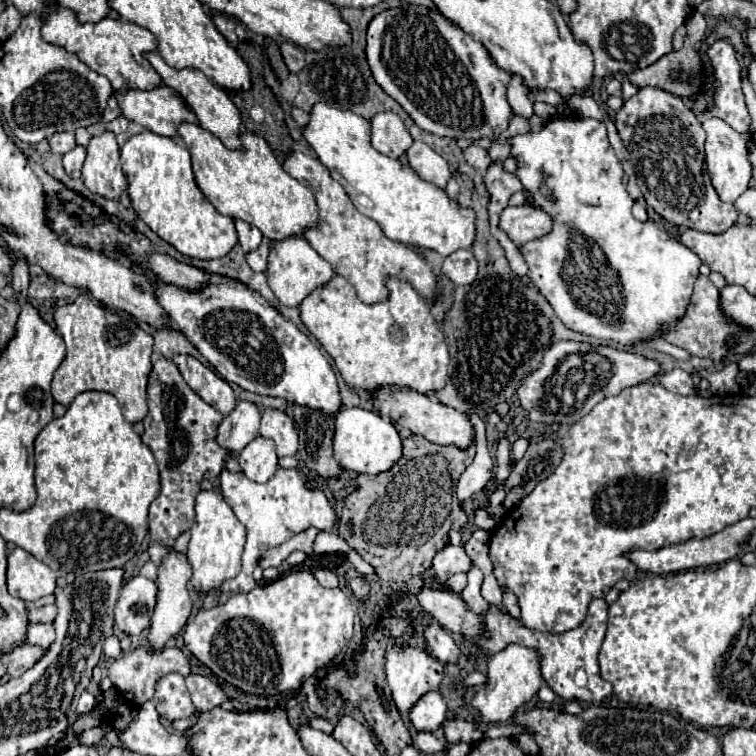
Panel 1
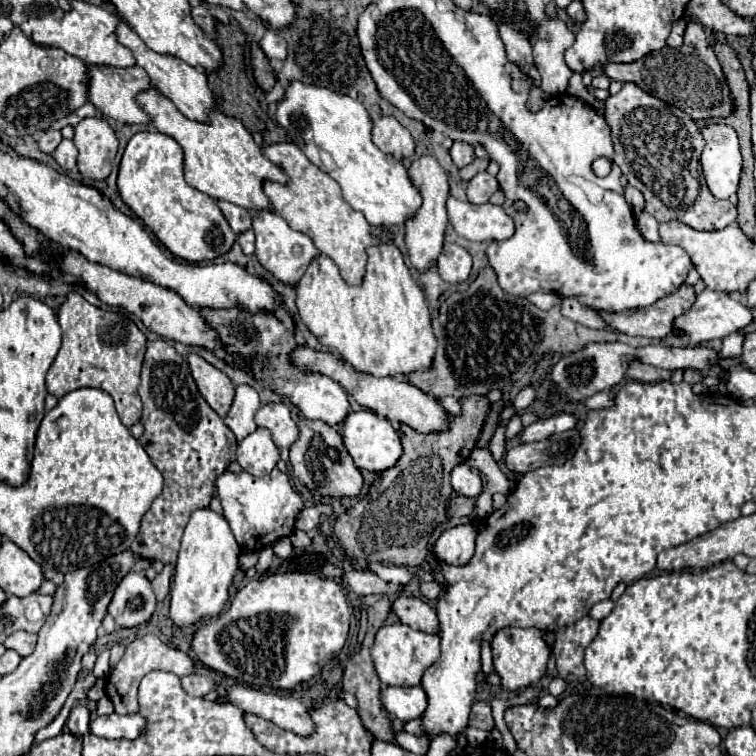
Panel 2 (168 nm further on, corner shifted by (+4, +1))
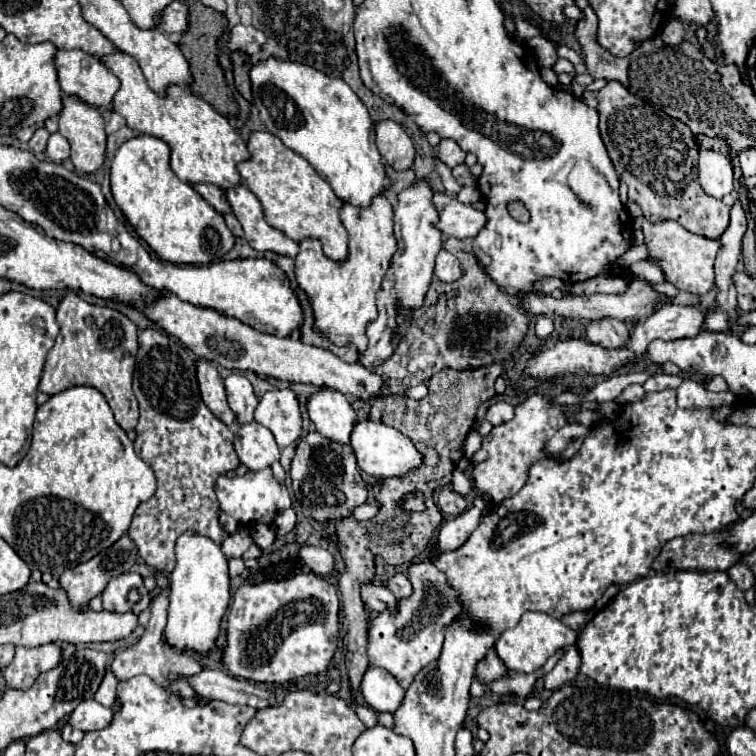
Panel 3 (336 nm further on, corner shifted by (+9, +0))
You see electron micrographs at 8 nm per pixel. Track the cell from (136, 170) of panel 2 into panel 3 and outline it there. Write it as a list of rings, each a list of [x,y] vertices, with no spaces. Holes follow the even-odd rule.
[[[143,134],[127,140],[115,154],[111,164],[111,192],[117,206],[123,210],[135,232],[157,252],[157,256],[165,262],[173,264],[209,264],[221,260],[235,244],[233,234],[225,226],[223,216],[209,204],[205,198],[189,184],[177,178],[177,174],[169,166],[171,148],[155,136]]]

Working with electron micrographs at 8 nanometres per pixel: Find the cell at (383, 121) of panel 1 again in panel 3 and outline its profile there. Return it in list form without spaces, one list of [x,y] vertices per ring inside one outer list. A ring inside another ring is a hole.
[[[381,120],[377,122],[375,132],[377,132],[375,142],[383,160],[391,164],[395,170],[411,168],[415,158],[415,148],[405,130],[393,120]]]

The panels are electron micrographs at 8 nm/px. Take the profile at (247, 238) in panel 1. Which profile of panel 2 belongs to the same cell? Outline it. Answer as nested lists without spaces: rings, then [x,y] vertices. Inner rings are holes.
[[[218,201],[218,207],[222,209],[222,213],[228,219],[230,227],[234,229],[234,233],[242,233],[252,227],[252,217],[250,217],[248,209],[238,207],[234,203],[226,203],[226,201]]]

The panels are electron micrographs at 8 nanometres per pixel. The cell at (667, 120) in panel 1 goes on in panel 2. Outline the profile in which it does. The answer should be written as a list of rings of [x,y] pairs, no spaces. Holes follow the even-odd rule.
[[[624,83],[616,95],[610,95],[606,99],[604,117],[612,129],[612,143],[616,151],[614,163],[622,169],[628,183],[634,185],[638,191],[642,191],[646,199],[646,211],[656,221],[666,223],[676,219],[698,231],[718,231],[736,221],[736,207],[730,201],[716,199],[706,187],[704,175],[700,171],[700,155],[704,149],[704,137],[700,129],[696,127],[696,123],[684,111],[670,107],[664,101],[648,95],[634,83]]]

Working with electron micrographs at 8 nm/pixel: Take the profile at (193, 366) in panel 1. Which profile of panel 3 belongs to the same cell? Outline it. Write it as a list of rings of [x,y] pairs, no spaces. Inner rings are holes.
[[[197,360],[197,382],[201,390],[201,398],[205,406],[227,426],[235,422],[235,416],[231,408],[227,406],[225,398],[225,384],[223,378],[219,376],[217,368],[209,360]]]

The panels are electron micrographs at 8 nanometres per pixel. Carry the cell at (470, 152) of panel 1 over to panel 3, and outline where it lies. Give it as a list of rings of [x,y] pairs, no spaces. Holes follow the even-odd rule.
[[[441,140],[439,144],[439,160],[445,162],[449,168],[455,168],[465,162],[465,152],[453,140]]]

